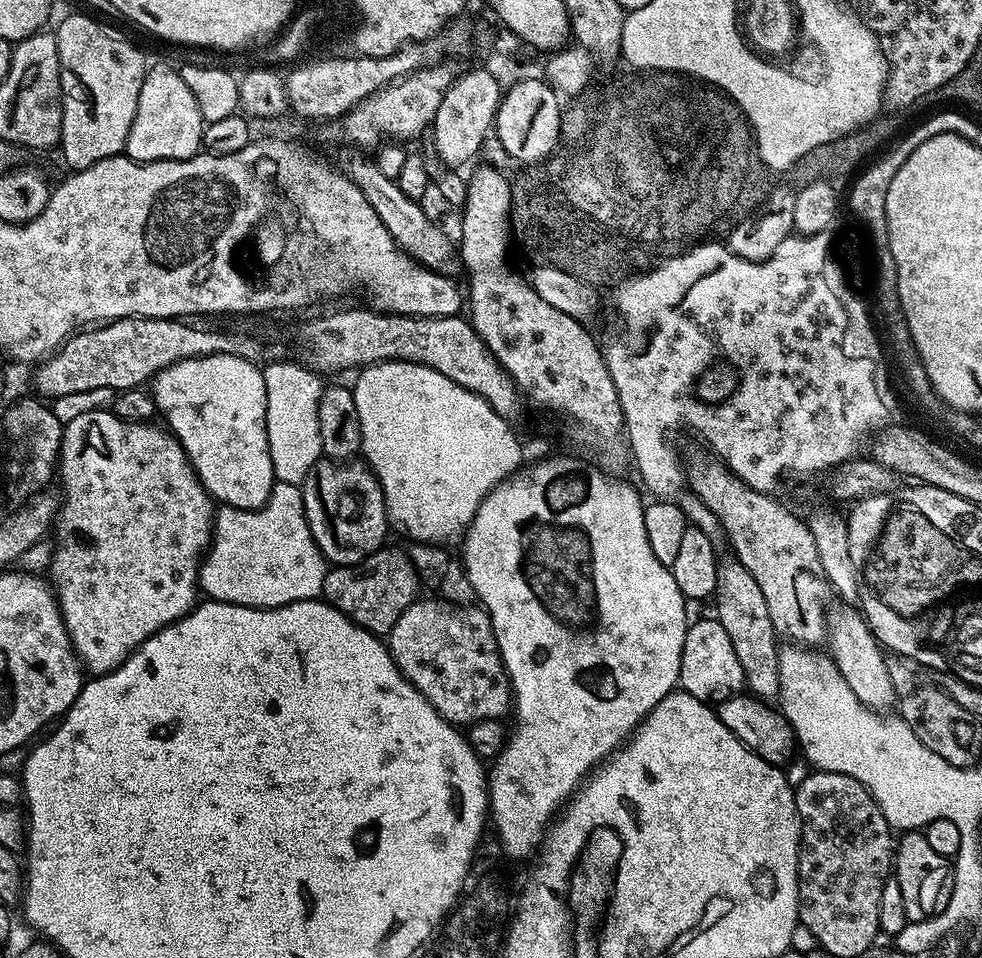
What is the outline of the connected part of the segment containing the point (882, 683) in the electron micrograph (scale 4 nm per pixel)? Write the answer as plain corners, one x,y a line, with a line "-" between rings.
843,602
827,609
828,613
828,635
826,637
826,648
832,660
838,666
840,677
854,690
858,702
862,702
867,708
873,708
876,712
885,710
897,703
894,682
890,678
888,660
885,649
876,639
868,621
855,607

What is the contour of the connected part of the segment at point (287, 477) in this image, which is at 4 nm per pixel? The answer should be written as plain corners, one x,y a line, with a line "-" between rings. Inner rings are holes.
272,362
263,369
270,462
274,462
274,474
279,483
303,485
310,470
322,456
318,430
318,402
325,385
320,384
321,377
303,363
284,363

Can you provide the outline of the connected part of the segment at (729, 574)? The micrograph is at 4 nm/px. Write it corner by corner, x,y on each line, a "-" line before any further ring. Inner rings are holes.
724,554
716,565
716,612
714,618
726,630
730,637
730,646
734,646
734,654
738,654
738,663
742,666
742,674
747,691
761,701
768,702
780,695
780,675
778,674
778,637
774,630
774,622
770,622
770,610
766,610
766,598
762,598
762,590
758,582
754,582
754,574
742,566
735,555

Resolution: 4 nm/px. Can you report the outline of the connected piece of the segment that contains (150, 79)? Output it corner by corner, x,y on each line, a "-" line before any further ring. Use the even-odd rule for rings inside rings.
160,62
147,69
142,82
142,90
138,90
138,110
134,114
134,122
130,126
130,134
126,138
124,152
131,160
139,164
155,160
185,160
197,155
204,142
205,121
198,110
198,102
194,102
194,94
190,94
190,86
182,82
179,71
167,62

